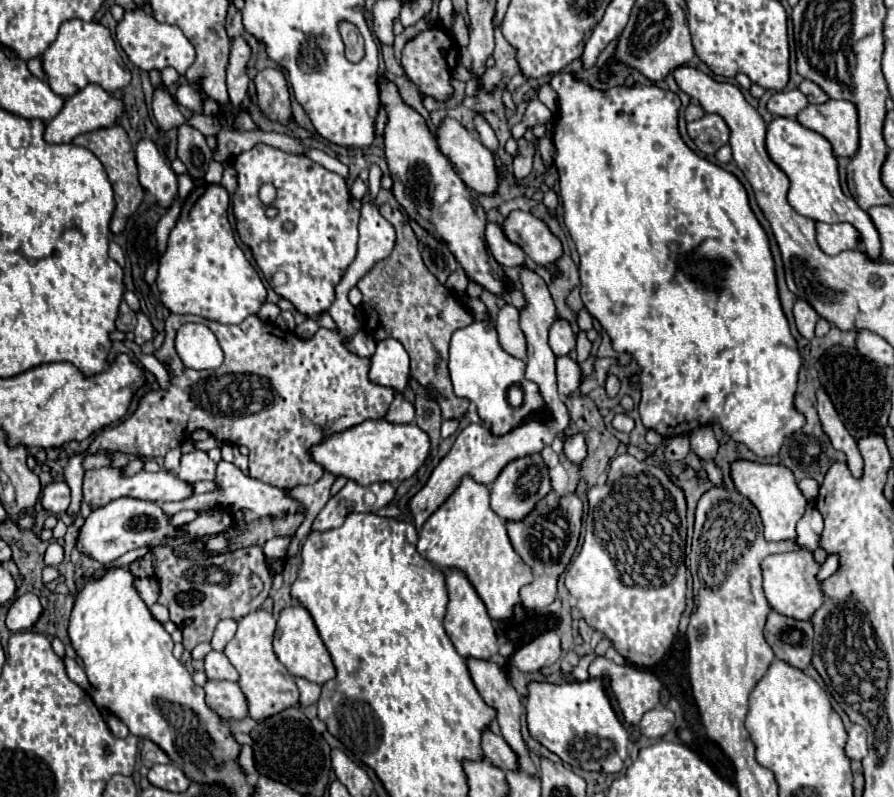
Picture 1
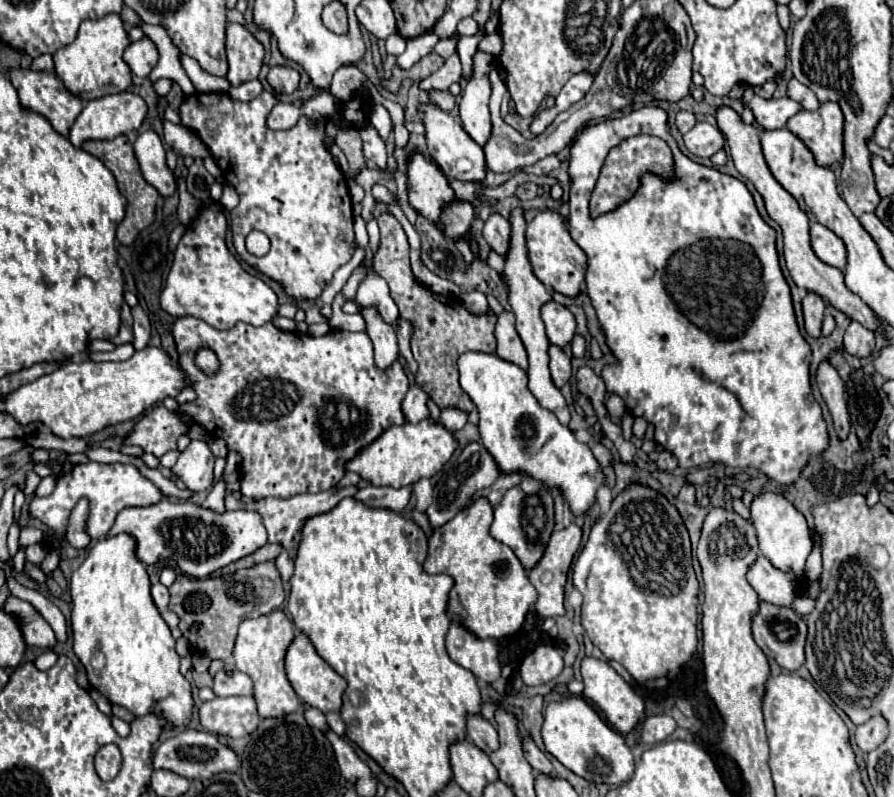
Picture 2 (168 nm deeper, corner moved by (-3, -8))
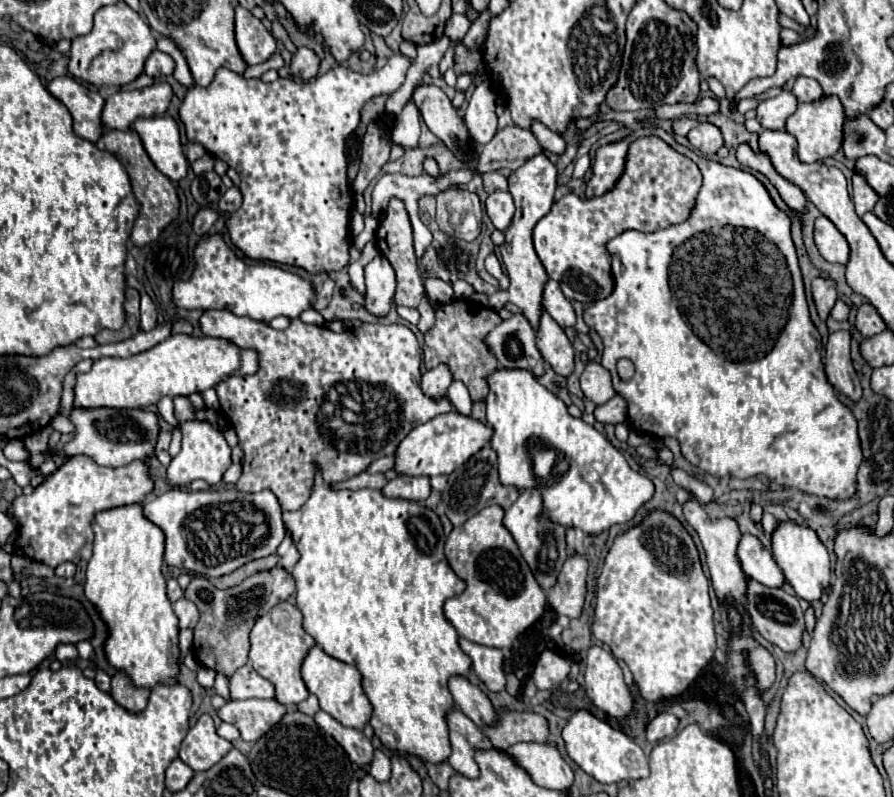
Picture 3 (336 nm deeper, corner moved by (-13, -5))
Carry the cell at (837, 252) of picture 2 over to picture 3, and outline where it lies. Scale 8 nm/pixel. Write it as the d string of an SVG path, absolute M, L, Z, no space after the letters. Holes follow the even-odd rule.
M823 215L815 221L815 243L819 253L829 263L845 265L849 261L849 243L845 241L843 233Z

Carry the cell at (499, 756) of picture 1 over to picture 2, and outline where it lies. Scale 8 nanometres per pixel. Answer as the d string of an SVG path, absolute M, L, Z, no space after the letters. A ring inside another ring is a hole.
M481 714L467 716L467 738L471 738L473 744L477 748L481 748L485 754L489 754L489 752L493 752L493 750L499 748L497 730Z

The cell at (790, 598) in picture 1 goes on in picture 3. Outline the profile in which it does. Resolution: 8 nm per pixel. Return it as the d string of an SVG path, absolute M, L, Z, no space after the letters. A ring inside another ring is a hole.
M745 533L741 539L741 545L737 549L737 555L739 555L743 571L751 579L755 579L761 585L771 587L771 589L779 589L785 585L785 575L781 573L779 565L775 563L771 551L757 537Z

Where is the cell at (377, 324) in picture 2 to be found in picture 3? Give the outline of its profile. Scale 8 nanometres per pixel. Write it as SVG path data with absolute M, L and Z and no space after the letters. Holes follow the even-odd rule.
M377 255L365 267L365 285L365 309L373 317L385 317L395 297L395 271L385 257Z

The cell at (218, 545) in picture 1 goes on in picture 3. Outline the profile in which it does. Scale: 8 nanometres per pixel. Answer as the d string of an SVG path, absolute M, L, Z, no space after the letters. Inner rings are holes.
M173 487L165 495L149 499L143 505L143 515L165 533L165 563L203 577L221 577L253 559L267 557L285 537L281 505L269 491L185 491Z

